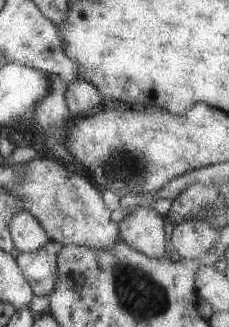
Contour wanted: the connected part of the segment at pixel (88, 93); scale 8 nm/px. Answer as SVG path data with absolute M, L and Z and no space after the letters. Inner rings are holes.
M75 80L68 84L64 93L69 117L87 115L103 98L97 88L85 80Z

